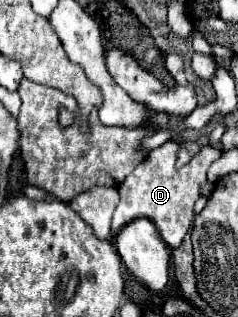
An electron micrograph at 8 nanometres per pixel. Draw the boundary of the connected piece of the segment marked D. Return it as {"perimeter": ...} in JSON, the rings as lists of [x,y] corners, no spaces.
{"perimeter":[[[170,140],[170,142],[162,144],[160,148],[152,150],[144,158],[144,162],[140,162],[128,174],[128,178],[118,188],[120,202],[116,206],[114,220],[112,220],[112,234],[118,234],[128,222],[132,222],[140,216],[146,216],[156,224],[160,236],[164,238],[164,242],[170,248],[180,246],[184,234],[190,230],[190,224],[194,222],[192,208],[194,208],[194,202],[200,198],[200,184],[206,182],[206,172],[210,168],[210,164],[214,160],[218,160],[222,152],[212,146],[206,146],[184,168],[176,168],[176,152],[178,152],[178,142]]]}

